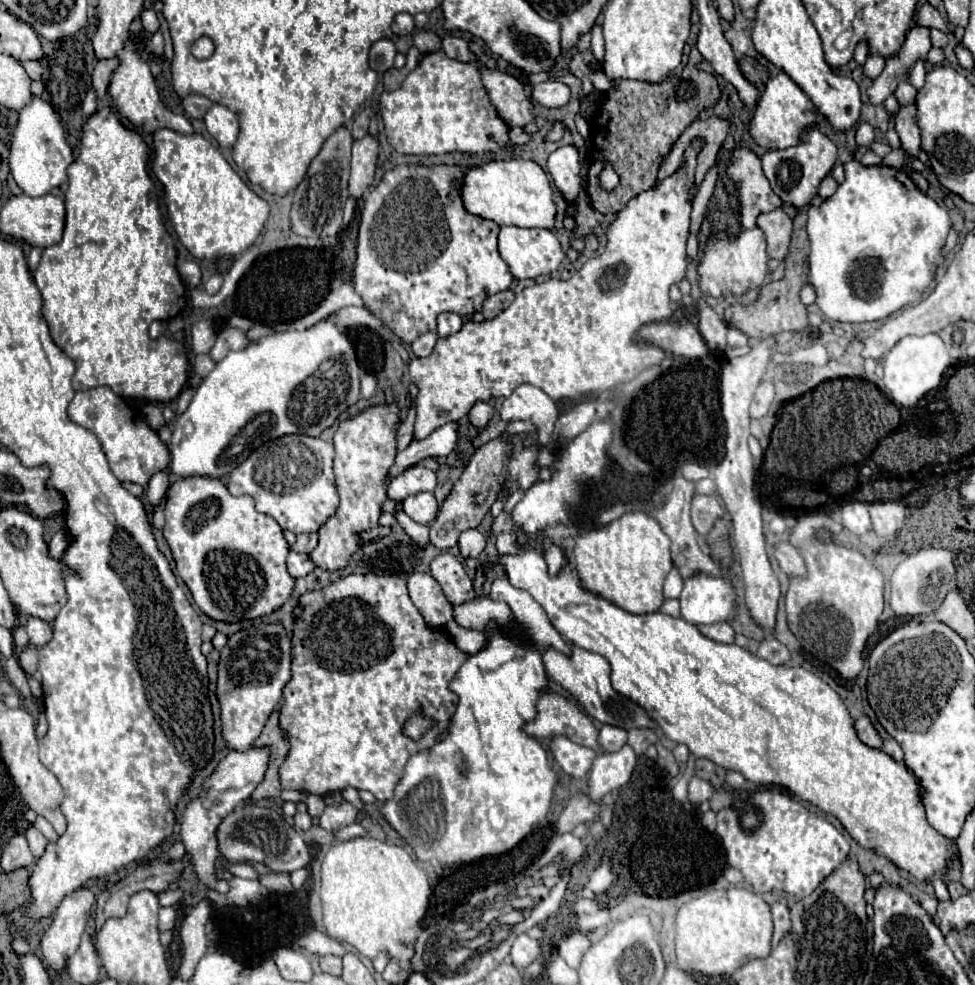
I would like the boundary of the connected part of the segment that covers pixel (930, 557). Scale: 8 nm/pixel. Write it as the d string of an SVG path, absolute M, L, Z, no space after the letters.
M922 548L916 554L910 554L890 578L890 608L896 616L924 616L936 610L942 604L952 578L956 576L954 552L946 548Z

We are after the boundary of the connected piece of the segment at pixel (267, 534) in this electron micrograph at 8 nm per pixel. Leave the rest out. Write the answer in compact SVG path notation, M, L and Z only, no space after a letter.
M178 478L166 494L166 524L162 534L172 550L176 572L188 586L196 606L216 622L234 624L268 616L282 608L292 596L294 578L286 570L290 546L284 538L284 530L274 518L256 512L252 496L232 496L218 478Z

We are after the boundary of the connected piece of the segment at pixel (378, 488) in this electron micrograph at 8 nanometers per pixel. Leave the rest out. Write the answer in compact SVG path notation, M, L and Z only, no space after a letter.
M376 406L368 408L362 414L340 422L334 434L334 474L336 488L340 494L340 506L336 514L320 526L318 546L310 554L316 566L324 570L340 570L348 564L350 556L358 550L360 538L358 534L364 528L372 528L378 524L382 514L380 504L386 500L388 486L388 470L396 458L396 430L398 430L398 406Z

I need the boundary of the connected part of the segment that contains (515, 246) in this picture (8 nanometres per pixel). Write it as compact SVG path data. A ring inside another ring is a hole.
M502 226L500 228L500 236L498 236L498 246L500 246L500 256L510 266L510 272L514 274L514 278L518 278L518 280L550 274L560 266L560 262L564 258L568 258L570 262L574 262L578 258L576 250L572 250L572 248L570 250L562 250L562 246L556 240L556 236L550 230L542 230L542 228Z

